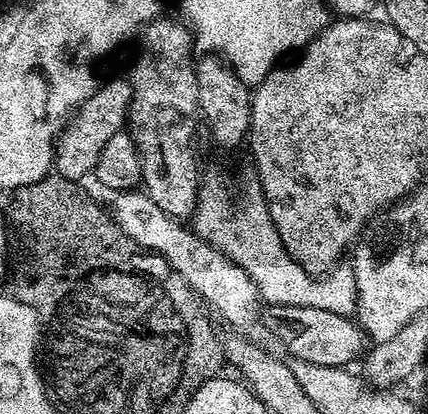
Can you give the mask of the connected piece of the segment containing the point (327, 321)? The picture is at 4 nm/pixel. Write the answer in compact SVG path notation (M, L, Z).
M268 305L264 321L272 332L272 337L292 356L293 362L304 361L307 364L318 364L319 367L351 366L351 361L356 356L359 358L366 349L364 330L356 324L351 316L343 317L334 311L326 311L322 307L310 307L309 305Z

